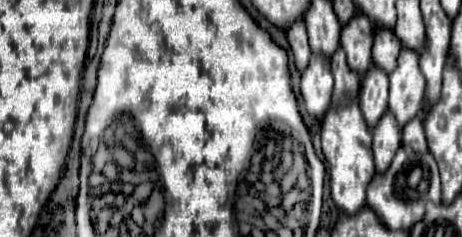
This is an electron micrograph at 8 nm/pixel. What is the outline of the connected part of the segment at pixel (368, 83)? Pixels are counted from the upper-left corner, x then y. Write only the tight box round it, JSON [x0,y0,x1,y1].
[359,66,389,128]

